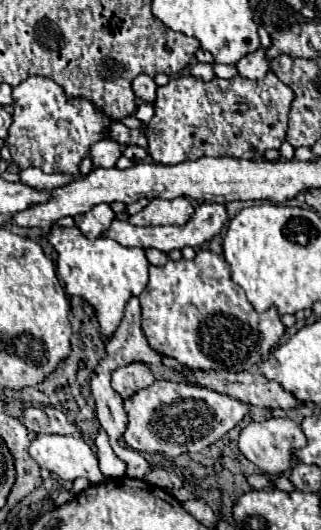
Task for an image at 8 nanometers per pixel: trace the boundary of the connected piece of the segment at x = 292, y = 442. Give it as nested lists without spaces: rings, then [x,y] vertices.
[[[269,418],[265,422],[251,422],[241,430],[241,438],[239,438],[241,454],[269,476],[281,476],[287,470],[291,470],[293,450],[299,450],[303,446],[305,446],[303,430],[297,422],[289,418]]]

